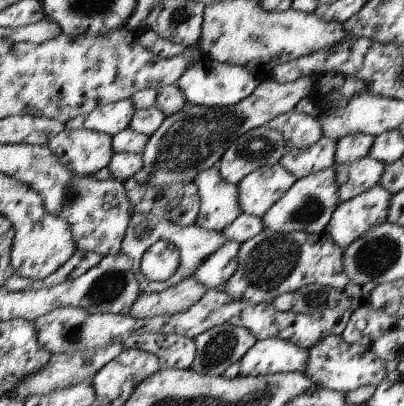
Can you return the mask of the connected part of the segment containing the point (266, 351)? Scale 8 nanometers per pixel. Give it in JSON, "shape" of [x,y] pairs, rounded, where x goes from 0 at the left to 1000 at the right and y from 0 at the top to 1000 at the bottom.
{"shape":[[[688,833],[646,835],[609,862],[592,884],[597,926],[641,926],[681,919],[748,919],[760,906],[757,860]]]}

